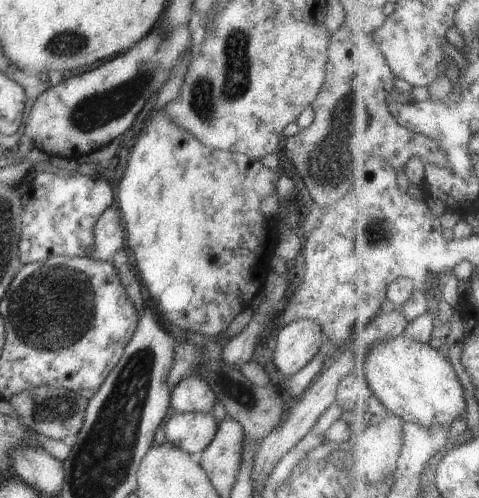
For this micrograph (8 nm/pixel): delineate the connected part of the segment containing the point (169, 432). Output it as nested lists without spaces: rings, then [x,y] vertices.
[[[170,411],[161,426],[165,432],[165,441],[181,452],[196,457],[213,441],[218,428],[210,412]]]

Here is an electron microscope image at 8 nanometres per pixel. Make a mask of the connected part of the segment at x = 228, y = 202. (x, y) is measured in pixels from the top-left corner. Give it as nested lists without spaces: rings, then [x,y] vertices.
[[[162,109],[152,111],[150,117],[144,122],[141,132],[136,136],[135,144],[130,149],[127,168],[123,172],[123,178],[117,184],[117,210],[122,218],[125,248],[136,270],[137,278],[141,282],[143,294],[161,319],[167,319],[178,329],[197,332],[208,339],[219,340],[219,336],[225,333],[231,321],[244,309],[250,307],[252,300],[261,293],[267,274],[272,272],[270,260],[274,256],[274,246],[279,236],[277,212],[279,199],[275,187],[278,178],[275,170],[265,168],[257,160],[240,153],[216,150],[200,144],[189,132],[183,131],[183,128],[167,120]]]

